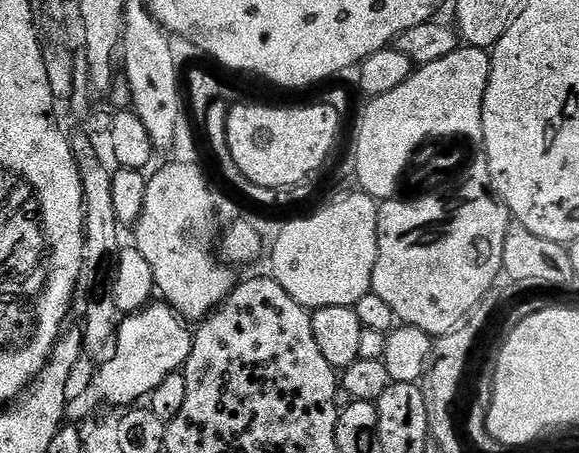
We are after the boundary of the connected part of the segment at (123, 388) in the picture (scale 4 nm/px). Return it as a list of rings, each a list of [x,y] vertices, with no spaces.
[[[157,301],[135,314],[128,314],[119,324],[112,353],[95,373],[85,389],[70,398],[64,409],[68,424],[80,424],[84,417],[107,405],[123,409],[144,400],[167,375],[182,370],[193,346],[192,332],[168,304]]]

